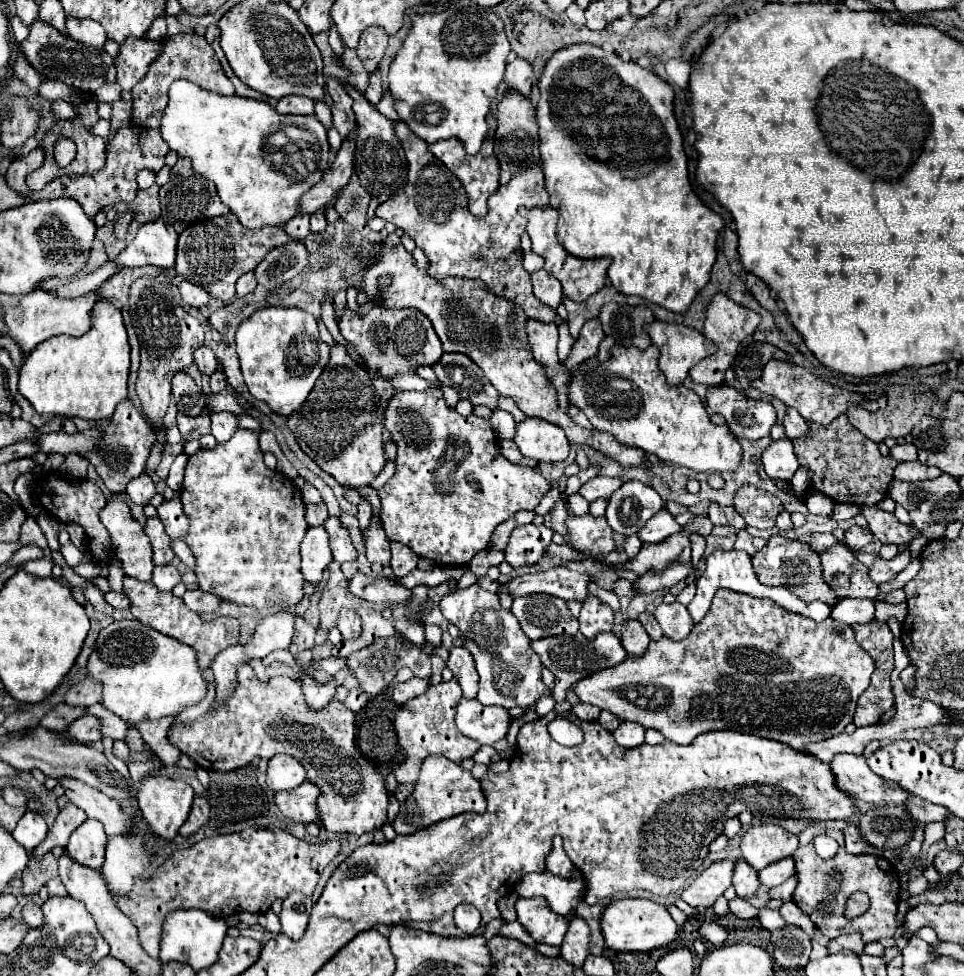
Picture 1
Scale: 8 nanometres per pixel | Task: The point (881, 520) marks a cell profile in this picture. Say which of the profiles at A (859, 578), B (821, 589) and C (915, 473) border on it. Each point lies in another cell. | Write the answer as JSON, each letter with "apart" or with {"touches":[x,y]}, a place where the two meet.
{"A":"apart","B":"apart","C":"apart"}

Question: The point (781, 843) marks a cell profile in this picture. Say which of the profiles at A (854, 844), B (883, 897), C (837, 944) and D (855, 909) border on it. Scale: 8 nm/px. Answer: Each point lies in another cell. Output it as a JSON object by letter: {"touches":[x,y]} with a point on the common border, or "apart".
{"A":"apart","B":{"touches":[798,845]},"C":"apart","D":"apart"}

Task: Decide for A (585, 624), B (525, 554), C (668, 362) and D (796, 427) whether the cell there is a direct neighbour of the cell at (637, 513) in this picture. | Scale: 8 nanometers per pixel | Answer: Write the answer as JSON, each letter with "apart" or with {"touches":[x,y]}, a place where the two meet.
{"A":"apart","B":"apart","C":"apart","D":"apart"}

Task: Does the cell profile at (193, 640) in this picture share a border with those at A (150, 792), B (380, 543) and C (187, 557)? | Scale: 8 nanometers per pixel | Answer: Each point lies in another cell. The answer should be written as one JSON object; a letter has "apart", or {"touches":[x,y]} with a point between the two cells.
{"A":"apart","B":"apart","C":"apart"}

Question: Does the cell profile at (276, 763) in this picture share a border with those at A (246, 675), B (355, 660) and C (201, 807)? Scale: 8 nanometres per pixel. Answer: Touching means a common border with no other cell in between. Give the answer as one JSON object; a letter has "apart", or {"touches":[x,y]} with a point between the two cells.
{"A":{"touches":[295,757]},"B":"apart","C":"apart"}

